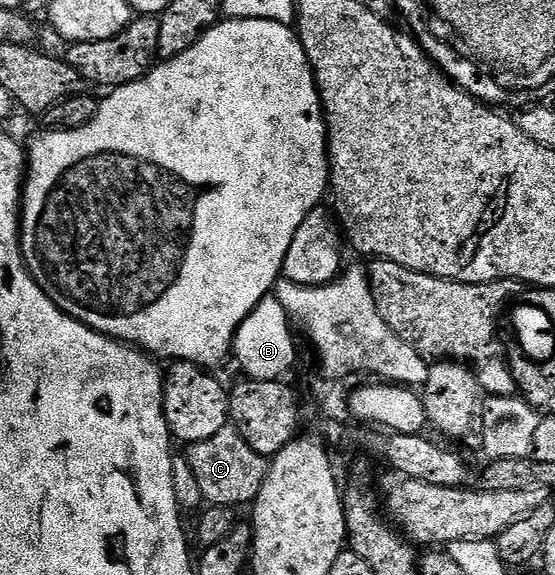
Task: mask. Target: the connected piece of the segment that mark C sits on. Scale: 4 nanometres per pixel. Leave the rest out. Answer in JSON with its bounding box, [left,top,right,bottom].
[185,426,268,508]

